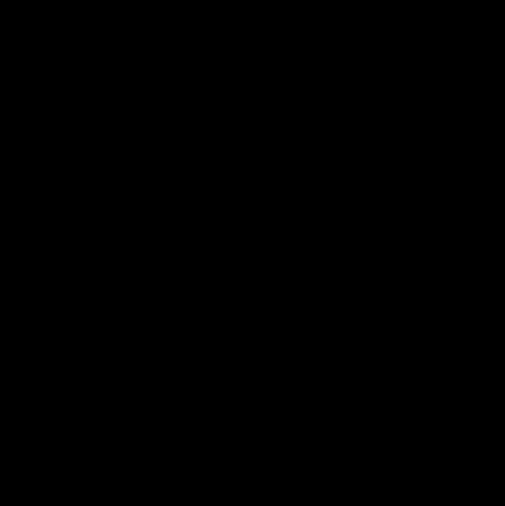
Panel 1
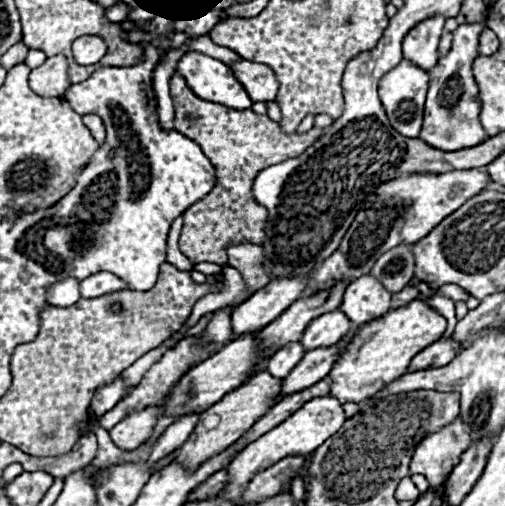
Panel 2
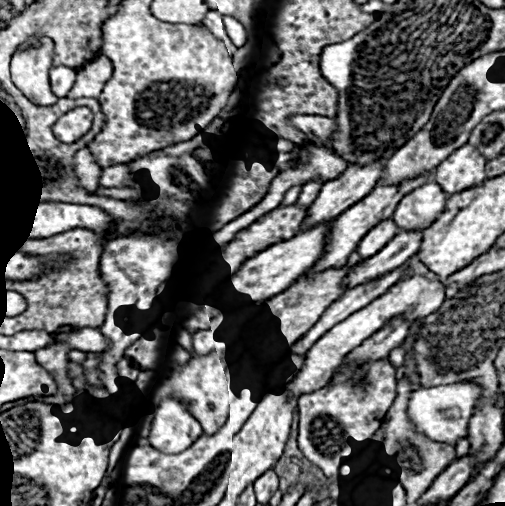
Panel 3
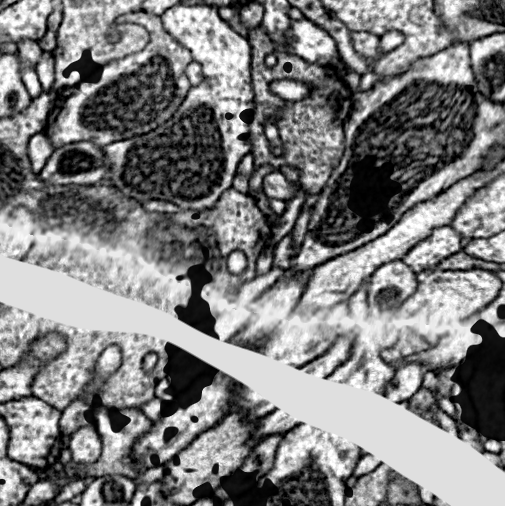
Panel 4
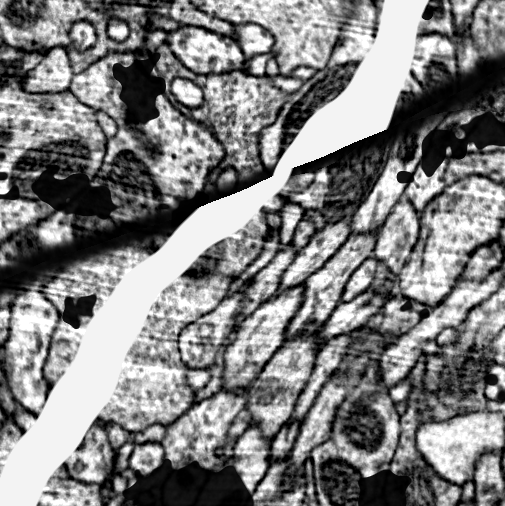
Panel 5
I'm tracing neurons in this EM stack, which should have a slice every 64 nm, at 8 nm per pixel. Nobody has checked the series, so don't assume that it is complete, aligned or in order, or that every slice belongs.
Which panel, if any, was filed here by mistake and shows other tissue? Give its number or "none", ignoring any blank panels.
none

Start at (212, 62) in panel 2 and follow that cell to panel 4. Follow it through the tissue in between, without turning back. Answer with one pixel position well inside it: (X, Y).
(306, 40)

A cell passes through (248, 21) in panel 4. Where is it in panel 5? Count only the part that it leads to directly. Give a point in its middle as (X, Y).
(154, 41)

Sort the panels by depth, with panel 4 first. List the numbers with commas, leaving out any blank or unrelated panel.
4, 5, 3, 2

